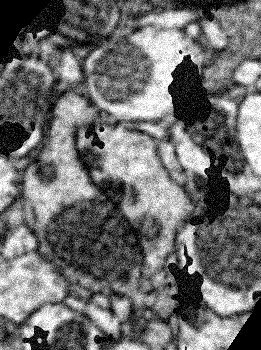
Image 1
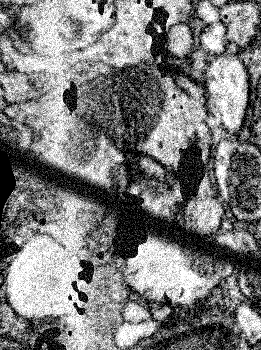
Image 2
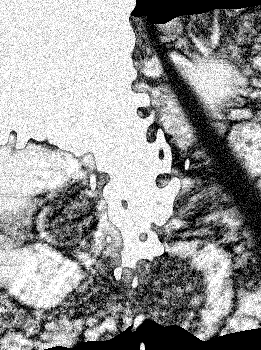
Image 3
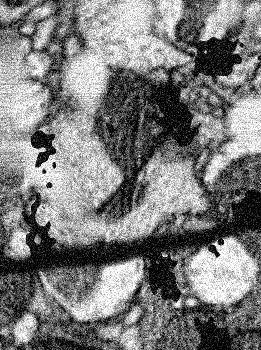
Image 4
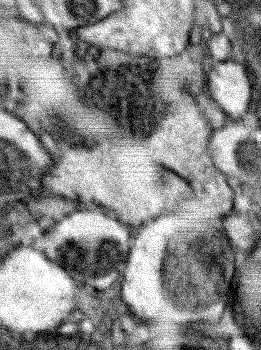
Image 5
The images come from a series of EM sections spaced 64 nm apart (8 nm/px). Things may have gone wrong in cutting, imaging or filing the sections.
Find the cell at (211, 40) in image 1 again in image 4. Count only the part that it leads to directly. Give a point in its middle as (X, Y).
(134, 315)

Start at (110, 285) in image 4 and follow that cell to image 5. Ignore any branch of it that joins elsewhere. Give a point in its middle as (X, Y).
(172, 271)

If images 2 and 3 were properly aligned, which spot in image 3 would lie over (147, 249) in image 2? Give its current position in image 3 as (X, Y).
(43, 175)

